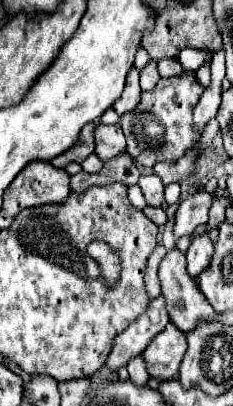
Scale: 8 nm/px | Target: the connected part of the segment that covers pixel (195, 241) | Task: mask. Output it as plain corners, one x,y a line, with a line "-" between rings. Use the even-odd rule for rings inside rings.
196,235
196,237
192,237
190,247
186,251
190,277
198,277
202,273
202,269
208,267
208,261
212,259
212,253
214,253
214,243
210,241
208,235

